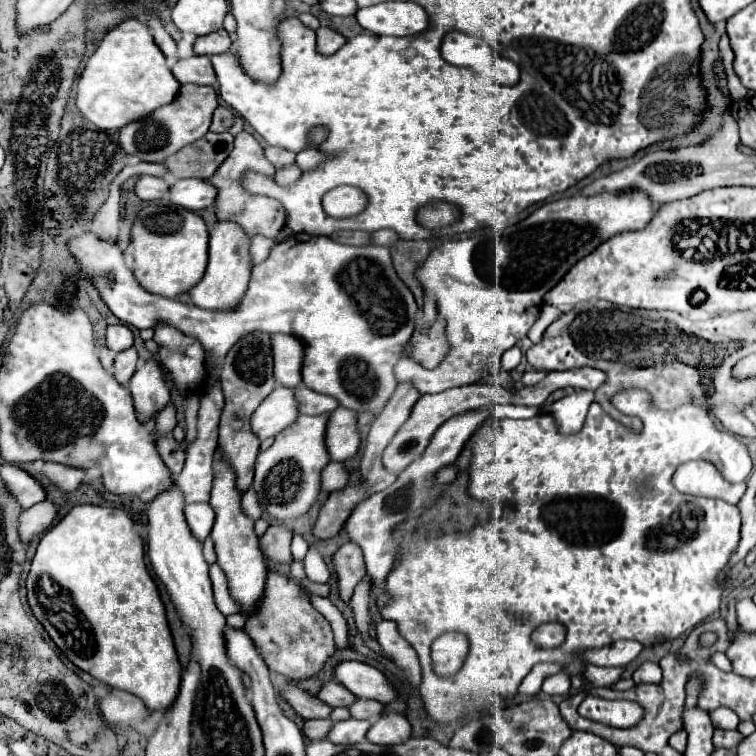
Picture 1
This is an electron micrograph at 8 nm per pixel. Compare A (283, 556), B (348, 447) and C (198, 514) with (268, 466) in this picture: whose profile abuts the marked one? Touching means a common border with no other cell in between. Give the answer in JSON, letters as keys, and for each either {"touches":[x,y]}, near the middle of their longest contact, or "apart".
{"A":{"touches":[279,522]},"B":{"touches":[324,439]},"C":"apart"}

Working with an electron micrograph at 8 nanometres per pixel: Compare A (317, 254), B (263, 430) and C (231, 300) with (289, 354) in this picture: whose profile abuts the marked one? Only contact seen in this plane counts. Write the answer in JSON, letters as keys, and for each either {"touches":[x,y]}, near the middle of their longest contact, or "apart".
{"A":{"touches":[303,347]},"B":{"touches":[285,386]},"C":"apart"}

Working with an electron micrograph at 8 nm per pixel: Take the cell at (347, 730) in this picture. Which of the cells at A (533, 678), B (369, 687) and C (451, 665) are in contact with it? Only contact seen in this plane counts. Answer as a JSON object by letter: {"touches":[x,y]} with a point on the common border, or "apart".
{"A":"apart","B":"apart","C":"apart"}

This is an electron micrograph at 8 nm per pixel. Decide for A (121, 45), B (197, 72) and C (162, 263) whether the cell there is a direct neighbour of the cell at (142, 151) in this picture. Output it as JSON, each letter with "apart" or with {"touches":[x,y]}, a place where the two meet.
{"A":{"touches":[153,111]},"B":{"touches":[198,84]},"C":"apart"}

